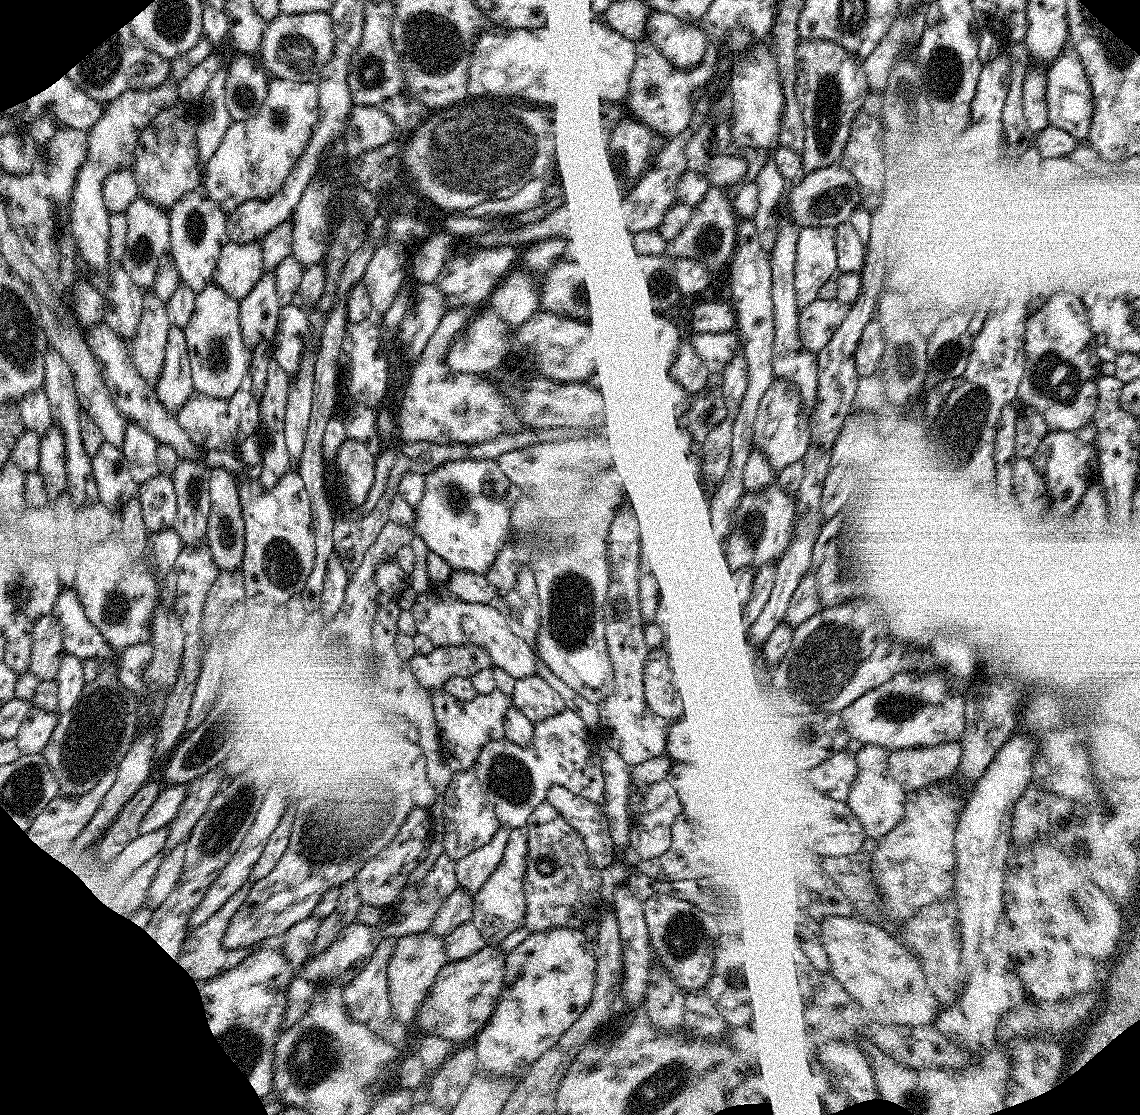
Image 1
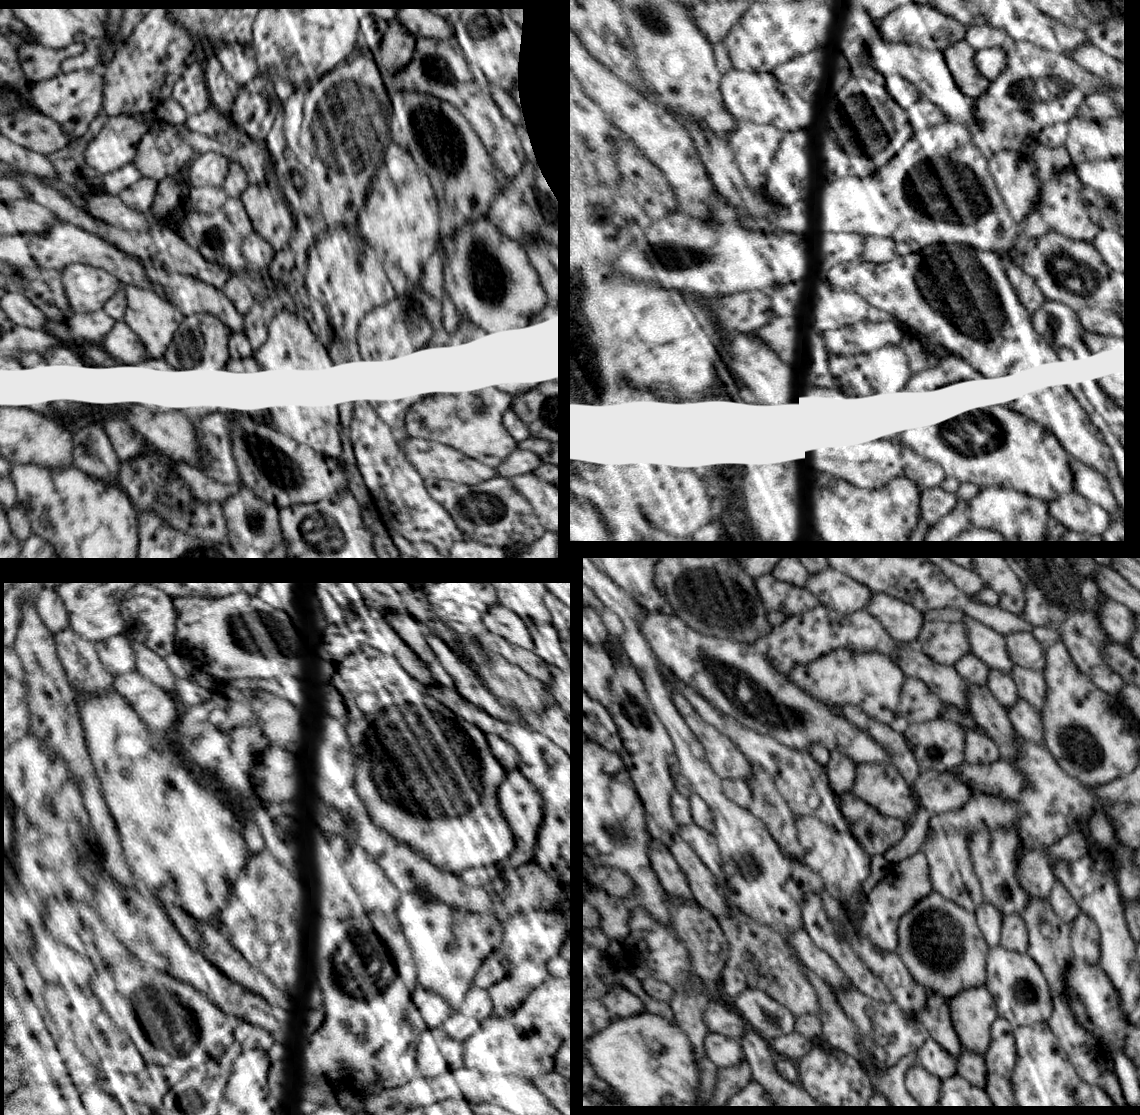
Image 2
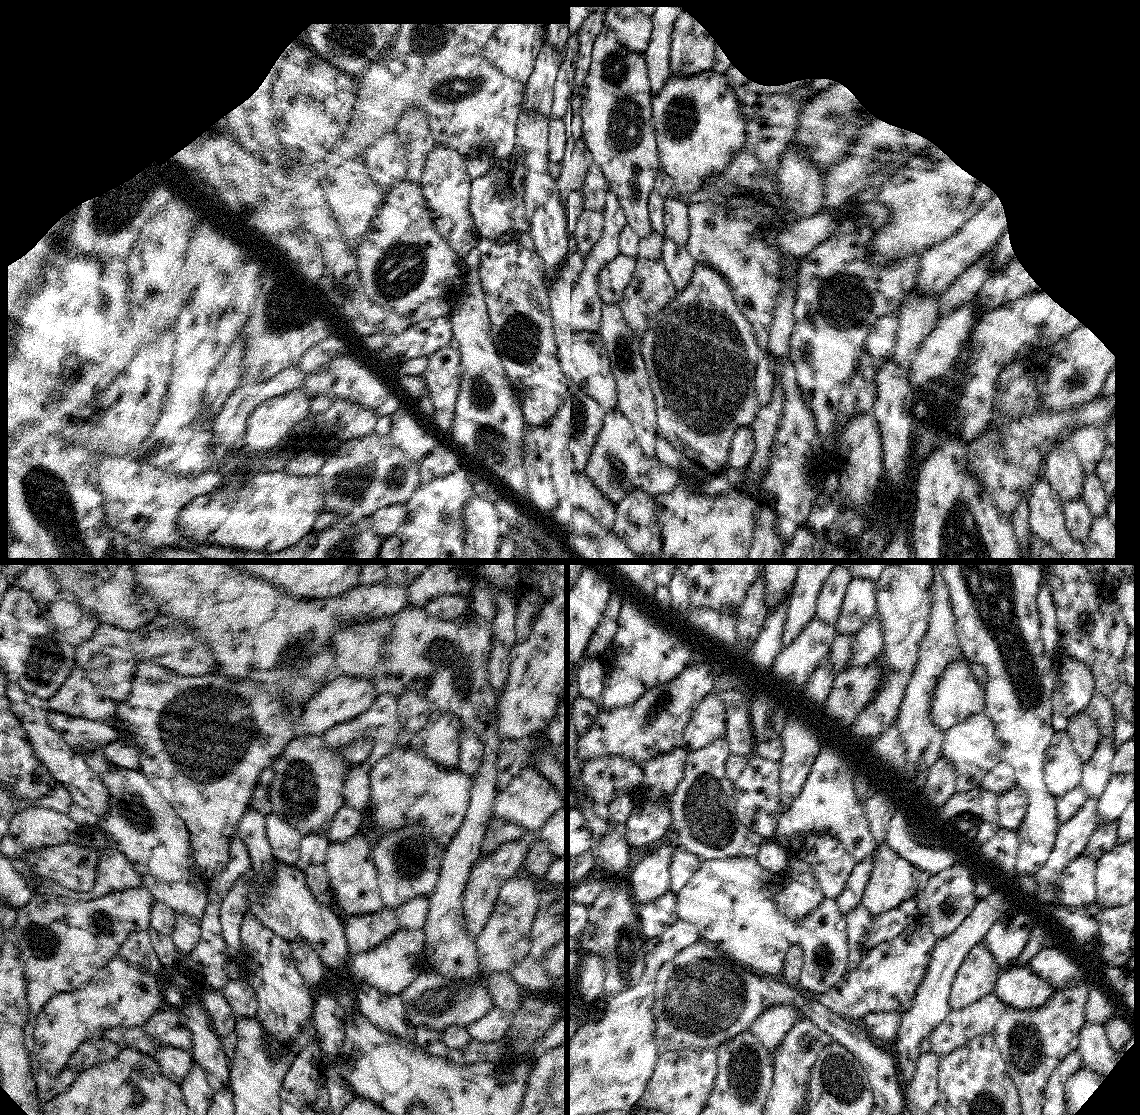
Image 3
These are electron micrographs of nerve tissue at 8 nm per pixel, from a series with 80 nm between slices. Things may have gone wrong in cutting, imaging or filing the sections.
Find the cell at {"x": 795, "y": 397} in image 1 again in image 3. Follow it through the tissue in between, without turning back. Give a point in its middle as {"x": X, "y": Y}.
{"x": 438, "y": 739}

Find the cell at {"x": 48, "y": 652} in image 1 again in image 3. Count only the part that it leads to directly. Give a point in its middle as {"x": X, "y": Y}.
{"x": 1128, "y": 596}

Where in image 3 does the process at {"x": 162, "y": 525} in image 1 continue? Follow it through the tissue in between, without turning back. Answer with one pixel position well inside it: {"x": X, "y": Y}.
{"x": 969, "y": 743}

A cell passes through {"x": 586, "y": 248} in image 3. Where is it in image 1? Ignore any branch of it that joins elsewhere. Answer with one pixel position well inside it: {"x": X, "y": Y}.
{"x": 457, "y": 910}

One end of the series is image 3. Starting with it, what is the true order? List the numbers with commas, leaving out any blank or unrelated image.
3, 2, 1

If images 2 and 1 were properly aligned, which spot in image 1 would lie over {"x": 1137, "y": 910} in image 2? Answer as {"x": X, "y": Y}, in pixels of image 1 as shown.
{"x": 69, "y": 146}

